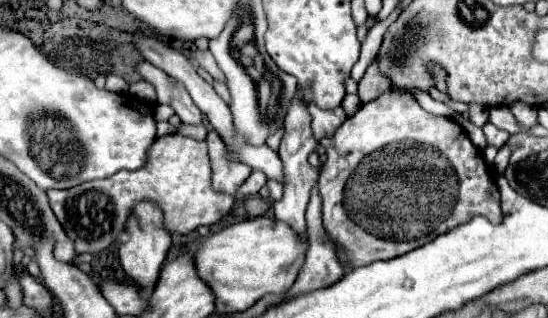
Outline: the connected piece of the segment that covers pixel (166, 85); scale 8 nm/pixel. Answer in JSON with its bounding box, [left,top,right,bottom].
[136,61,202,125]

